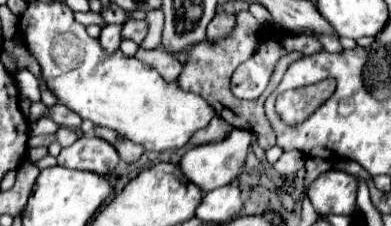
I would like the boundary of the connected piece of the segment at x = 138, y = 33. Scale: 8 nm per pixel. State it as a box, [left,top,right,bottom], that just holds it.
[122,21,146,43]

